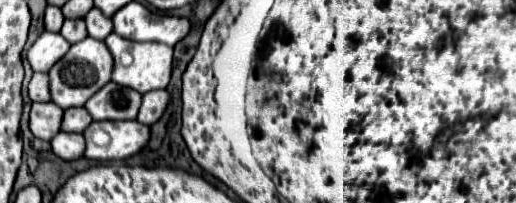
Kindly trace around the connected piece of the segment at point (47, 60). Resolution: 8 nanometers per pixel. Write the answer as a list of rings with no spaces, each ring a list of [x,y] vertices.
[[[43,32],[27,52],[33,72],[49,72],[51,66],[71,48],[71,44],[55,32]]]

